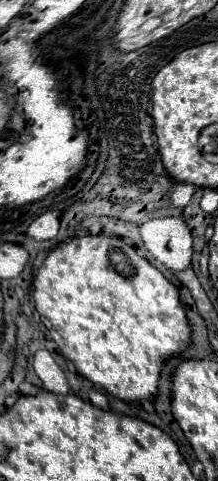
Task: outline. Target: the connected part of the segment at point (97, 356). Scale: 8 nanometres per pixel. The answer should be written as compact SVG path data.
M85 234L53 248L33 278L33 300L35 310L41 314L41 322L59 348L59 354L71 360L77 372L87 376L95 386L127 402L155 396L161 362L183 352L191 338L177 288L139 256L133 246L113 236Z

